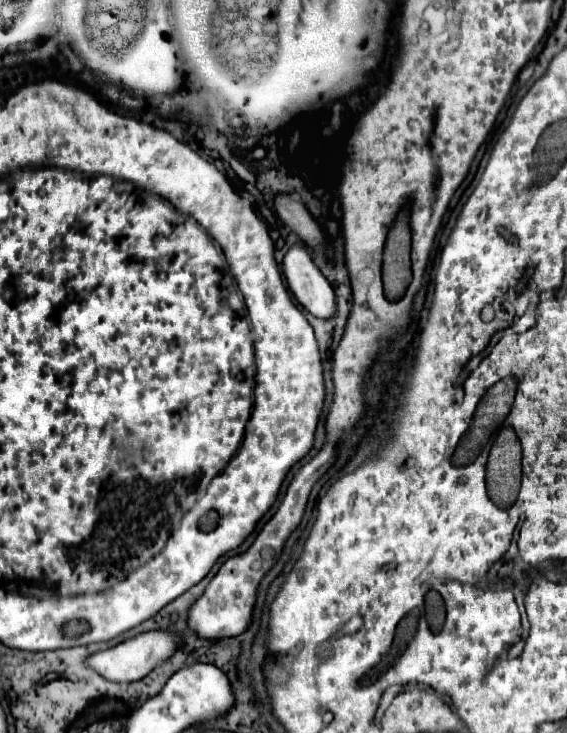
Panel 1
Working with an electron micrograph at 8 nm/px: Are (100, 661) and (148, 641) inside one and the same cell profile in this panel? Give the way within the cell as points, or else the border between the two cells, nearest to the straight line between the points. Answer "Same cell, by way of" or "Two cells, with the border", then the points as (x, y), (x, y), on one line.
Same cell, by way of (126, 658)

